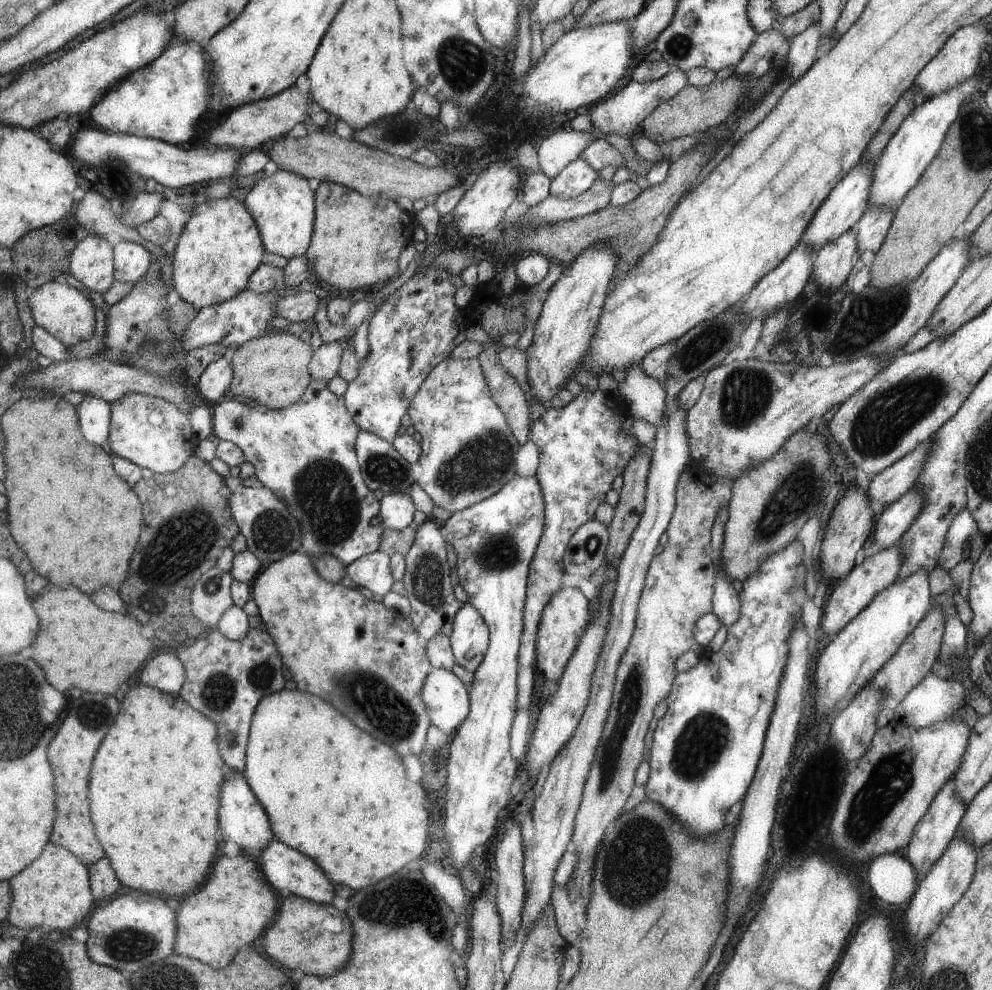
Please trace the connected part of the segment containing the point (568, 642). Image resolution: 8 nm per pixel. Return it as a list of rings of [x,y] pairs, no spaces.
[[[561,587],[554,595],[551,595],[550,602],[543,607],[541,622],[538,624],[537,648],[534,656],[537,670],[544,676],[544,680],[557,682],[562,678],[566,664],[570,656],[574,654],[575,647],[586,630],[586,624],[590,622],[591,610],[590,601],[585,598],[578,587]]]

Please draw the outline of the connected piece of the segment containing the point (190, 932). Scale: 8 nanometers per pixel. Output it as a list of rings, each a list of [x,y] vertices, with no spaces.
[[[236,854],[234,857],[220,855],[211,868],[207,884],[199,892],[181,898],[178,912],[178,935],[175,937],[174,952],[203,961],[211,968],[227,966],[241,948],[255,940],[274,920],[275,896],[269,883],[265,882],[255,862]]]

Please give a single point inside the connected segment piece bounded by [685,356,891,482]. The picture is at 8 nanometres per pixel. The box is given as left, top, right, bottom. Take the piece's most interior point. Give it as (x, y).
(747, 409)

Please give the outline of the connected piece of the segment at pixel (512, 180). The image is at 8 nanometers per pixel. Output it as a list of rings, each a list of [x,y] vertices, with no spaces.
[[[500,159],[489,163],[453,207],[451,226],[464,238],[466,236],[486,238],[513,210],[512,203],[515,201],[515,188],[519,184],[519,176],[513,167],[507,168],[505,163],[509,162]]]

